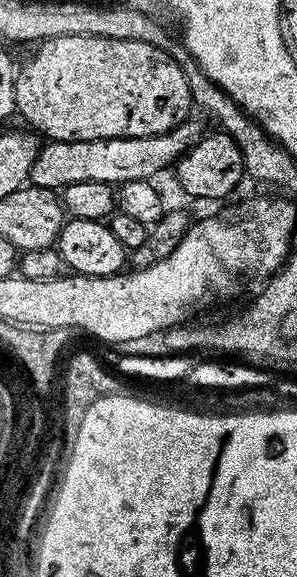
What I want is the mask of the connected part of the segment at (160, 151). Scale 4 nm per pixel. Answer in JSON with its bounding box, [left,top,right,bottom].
[29,119,206,190]

